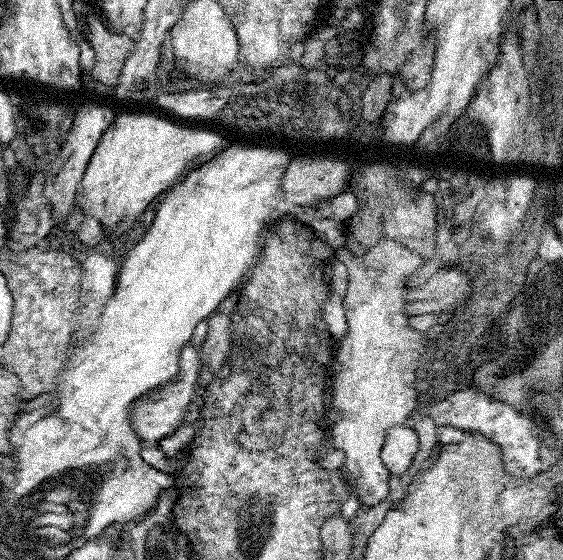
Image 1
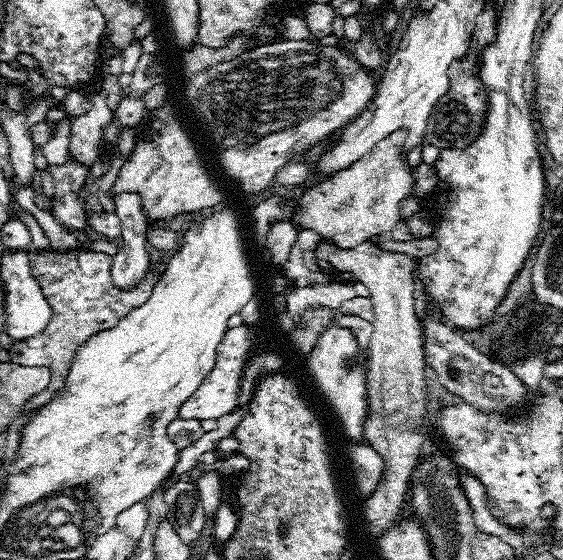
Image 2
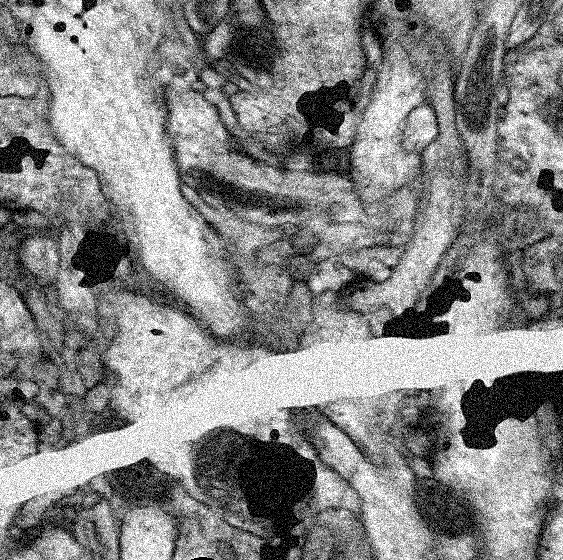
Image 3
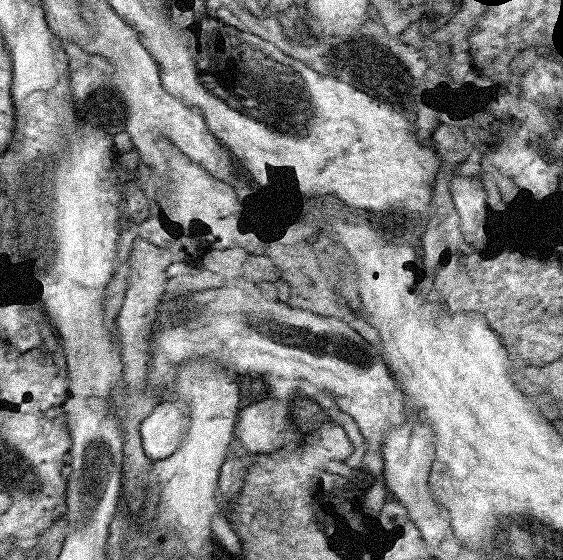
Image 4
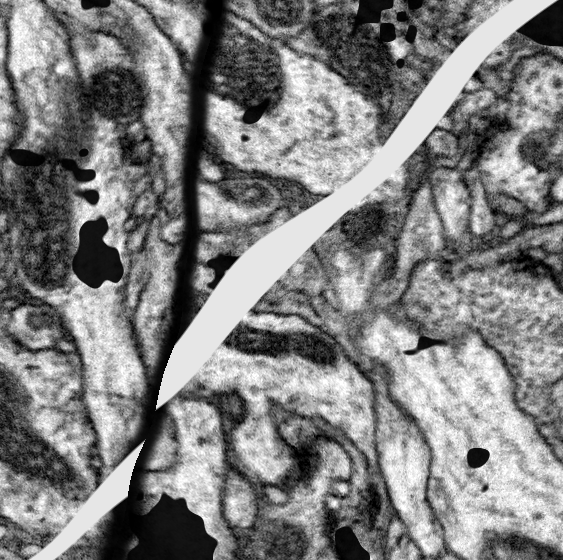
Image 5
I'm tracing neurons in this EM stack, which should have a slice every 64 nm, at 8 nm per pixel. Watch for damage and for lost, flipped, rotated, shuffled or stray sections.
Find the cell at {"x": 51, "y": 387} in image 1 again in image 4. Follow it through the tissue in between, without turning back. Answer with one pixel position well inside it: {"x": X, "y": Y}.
{"x": 519, "y": 288}

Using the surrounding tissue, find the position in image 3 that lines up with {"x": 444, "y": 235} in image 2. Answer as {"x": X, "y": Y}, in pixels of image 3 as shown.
{"x": 445, "y": 400}

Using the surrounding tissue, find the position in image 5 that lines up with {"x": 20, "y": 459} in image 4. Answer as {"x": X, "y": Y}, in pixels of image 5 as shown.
{"x": 44, "y": 449}

